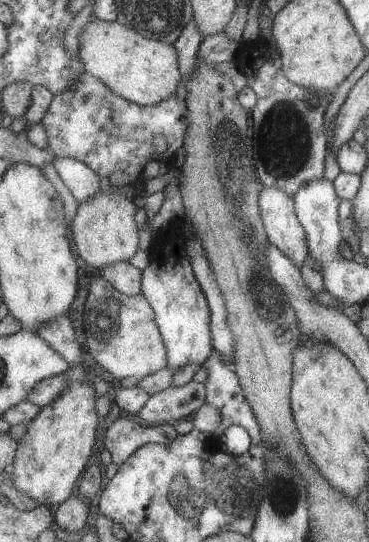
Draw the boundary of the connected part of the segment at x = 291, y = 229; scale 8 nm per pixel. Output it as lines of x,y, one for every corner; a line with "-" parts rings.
262,187
257,205
270,245
276,246
278,251
300,268
309,251
304,230
294,211
293,198
278,188

